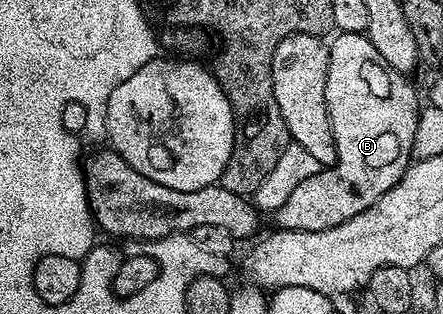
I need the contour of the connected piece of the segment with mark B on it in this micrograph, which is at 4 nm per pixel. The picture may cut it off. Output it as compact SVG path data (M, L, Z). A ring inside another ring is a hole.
M365 34L336 35L334 42L328 43L329 63L327 64L327 116L331 120L331 132L337 145L337 162L328 168L322 168L315 176L303 180L287 204L275 212L276 225L283 230L306 230L319 232L321 229L333 228L351 216L371 208L389 189L399 184L405 170L414 161L415 124L419 124L421 106L417 102L417 90L408 81L406 75L400 74L371 44Z

